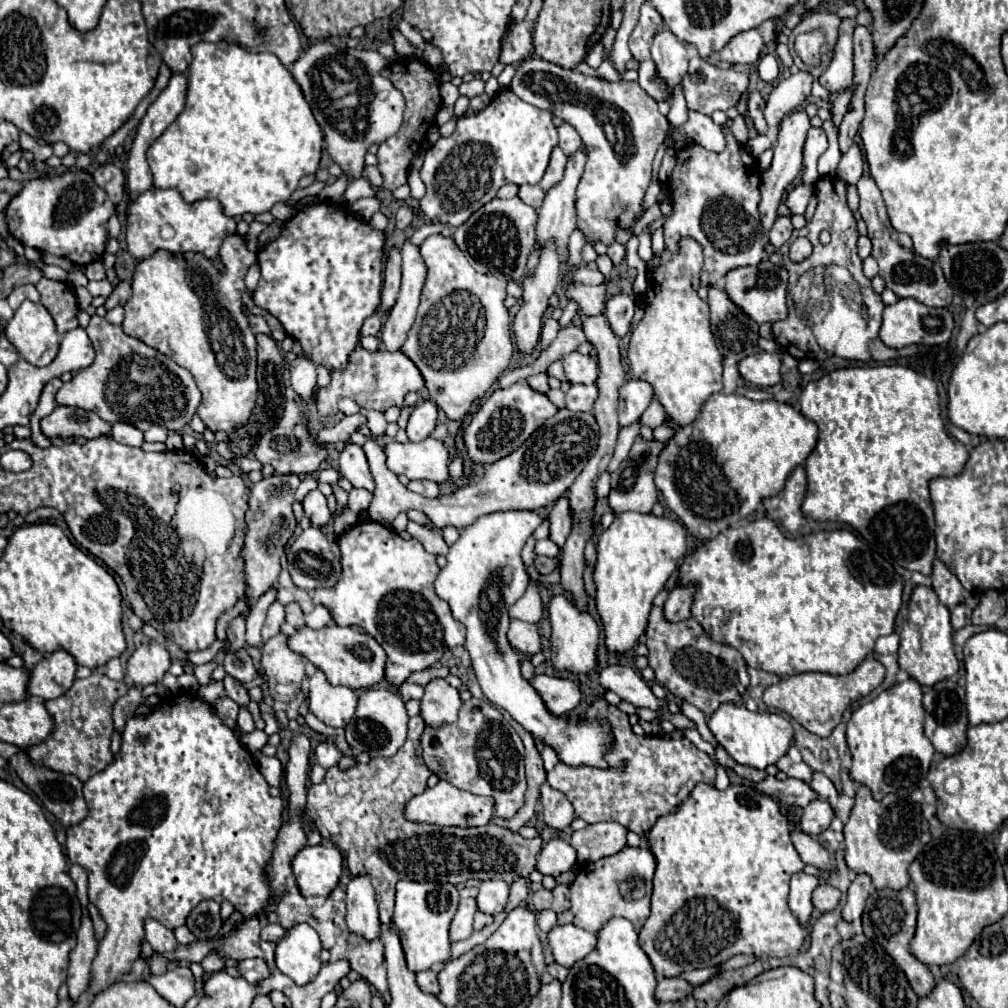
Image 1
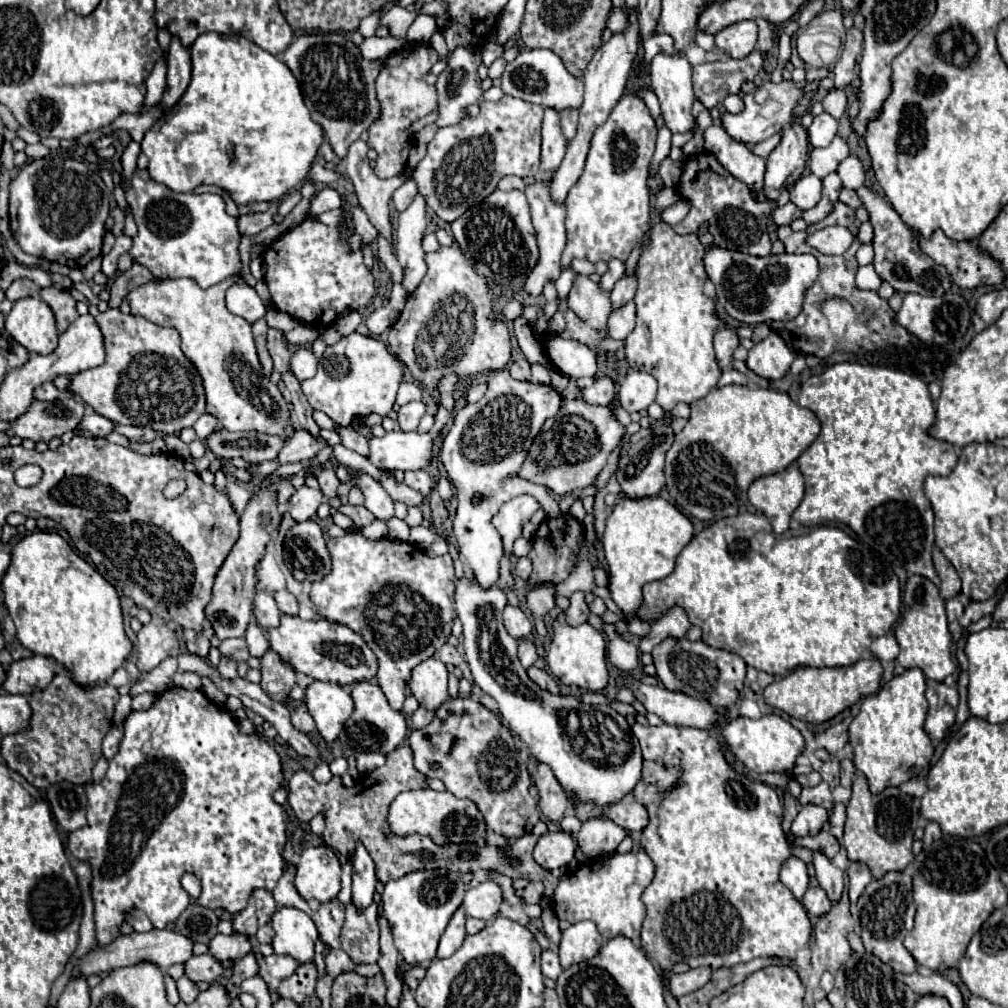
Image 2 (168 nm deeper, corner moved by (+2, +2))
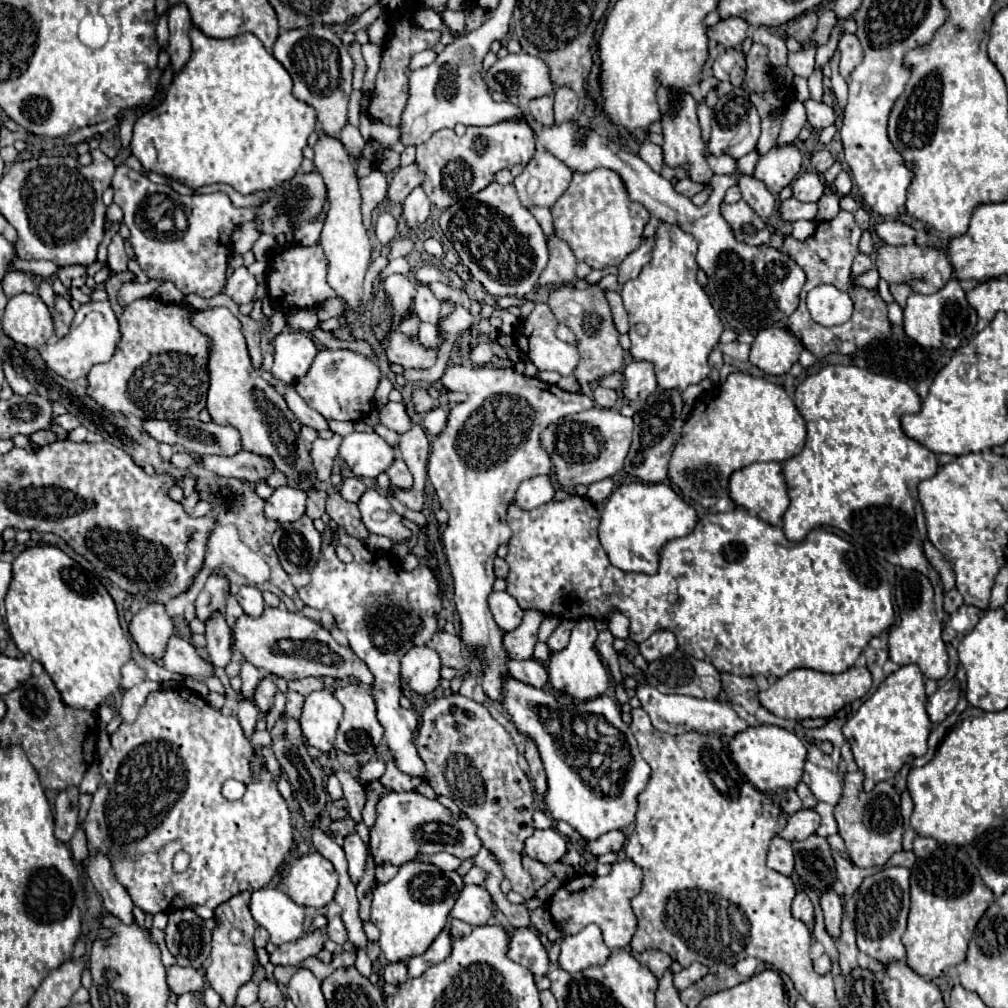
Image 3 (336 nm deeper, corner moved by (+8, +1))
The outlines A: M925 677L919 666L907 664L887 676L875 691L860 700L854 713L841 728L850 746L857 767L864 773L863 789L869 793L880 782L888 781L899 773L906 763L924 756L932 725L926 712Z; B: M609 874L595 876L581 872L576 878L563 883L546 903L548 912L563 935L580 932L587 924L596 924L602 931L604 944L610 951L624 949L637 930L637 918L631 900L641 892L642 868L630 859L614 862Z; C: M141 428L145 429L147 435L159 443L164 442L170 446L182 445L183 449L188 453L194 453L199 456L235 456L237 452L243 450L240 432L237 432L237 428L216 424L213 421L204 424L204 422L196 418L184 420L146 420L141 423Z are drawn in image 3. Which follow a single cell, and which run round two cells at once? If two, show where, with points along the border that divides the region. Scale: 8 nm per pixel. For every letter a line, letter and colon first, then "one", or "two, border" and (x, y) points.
A: one
B: one
C: one

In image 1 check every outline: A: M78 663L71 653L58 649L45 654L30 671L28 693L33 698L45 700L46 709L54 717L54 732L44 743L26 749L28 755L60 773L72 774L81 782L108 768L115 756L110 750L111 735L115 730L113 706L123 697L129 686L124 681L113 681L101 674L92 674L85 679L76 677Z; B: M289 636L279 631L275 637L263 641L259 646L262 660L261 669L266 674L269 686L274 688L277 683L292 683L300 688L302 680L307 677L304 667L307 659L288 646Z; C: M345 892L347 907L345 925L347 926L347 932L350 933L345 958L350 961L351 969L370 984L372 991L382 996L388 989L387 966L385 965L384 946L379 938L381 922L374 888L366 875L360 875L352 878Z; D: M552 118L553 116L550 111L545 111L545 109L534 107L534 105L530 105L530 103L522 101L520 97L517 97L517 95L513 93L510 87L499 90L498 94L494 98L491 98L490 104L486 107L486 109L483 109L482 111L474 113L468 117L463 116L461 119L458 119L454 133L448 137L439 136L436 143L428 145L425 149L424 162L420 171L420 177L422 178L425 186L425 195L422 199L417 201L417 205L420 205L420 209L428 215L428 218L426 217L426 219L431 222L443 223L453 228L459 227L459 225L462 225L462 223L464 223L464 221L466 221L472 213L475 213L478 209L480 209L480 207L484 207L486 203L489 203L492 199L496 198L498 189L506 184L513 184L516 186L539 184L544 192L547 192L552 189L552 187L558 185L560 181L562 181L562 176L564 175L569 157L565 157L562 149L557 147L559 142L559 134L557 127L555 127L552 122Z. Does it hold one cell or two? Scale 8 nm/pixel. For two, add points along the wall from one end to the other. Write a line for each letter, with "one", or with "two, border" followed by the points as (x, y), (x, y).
A: two, border (76, 677), (71, 686), (60, 696), (45, 701)
B: one
C: two, border (350, 934), (352, 933), (368, 941), (378, 938)
D: two, border (556, 147), (551, 151), (547, 167), (539, 183)

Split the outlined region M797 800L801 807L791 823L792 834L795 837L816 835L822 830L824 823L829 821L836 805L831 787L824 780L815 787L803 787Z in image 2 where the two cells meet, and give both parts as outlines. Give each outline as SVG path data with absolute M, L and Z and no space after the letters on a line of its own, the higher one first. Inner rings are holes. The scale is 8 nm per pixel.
M824 780L815 787L803 787L800 798L797 799L801 805L818 805L826 809L828 816L833 814L836 802L831 793L831 787Z
M813 804L801 805L798 815L791 823L791 832L795 837L816 835L826 821L829 821L829 816L824 807Z

